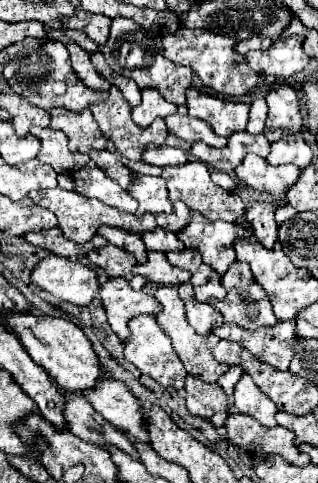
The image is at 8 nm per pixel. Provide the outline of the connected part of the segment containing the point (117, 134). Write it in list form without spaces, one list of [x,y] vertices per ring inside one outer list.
[[[116,86],[110,88],[110,96],[106,100],[94,102],[90,110],[102,134],[106,138],[112,138],[118,152],[130,160],[140,160],[146,144],[164,144],[166,140],[168,128],[162,118],[156,118],[150,128],[140,128],[138,124],[134,124],[134,120],[130,118],[132,108]]]

